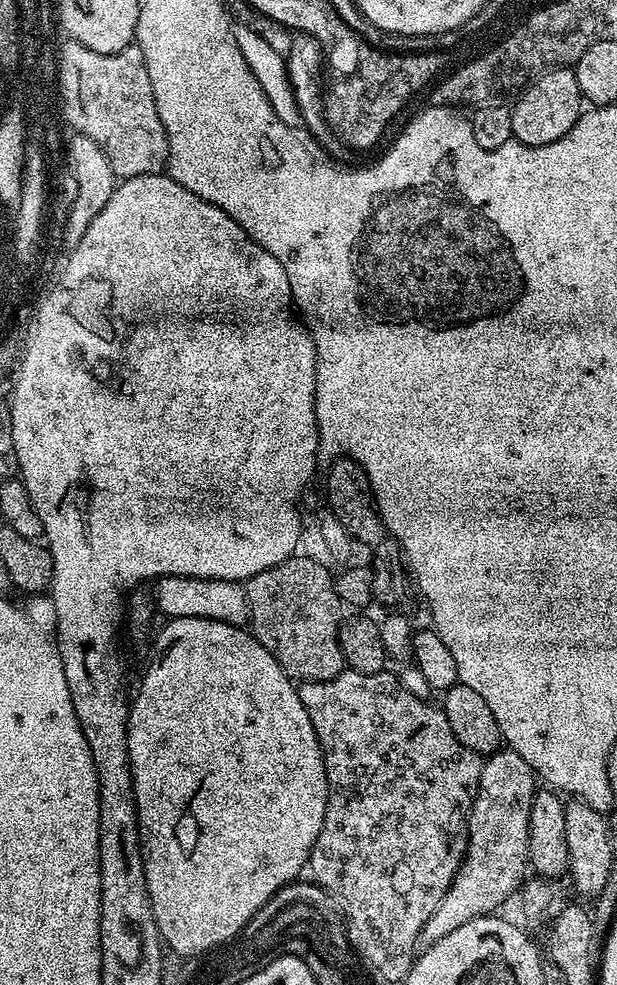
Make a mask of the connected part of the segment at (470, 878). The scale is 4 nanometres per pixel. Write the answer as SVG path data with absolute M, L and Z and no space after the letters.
M501 750L484 760L478 794L468 814L468 849L464 861L450 890L442 894L442 902L438 902L434 914L426 918L426 926L422 926L416 939L417 953L430 950L434 942L446 938L458 926L466 926L466 922L480 916L493 915L500 910L496 908L519 893L530 868L530 806L537 790L537 773L517 752Z

